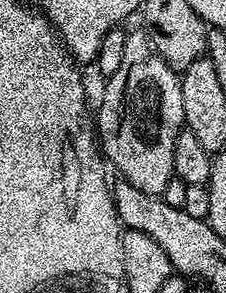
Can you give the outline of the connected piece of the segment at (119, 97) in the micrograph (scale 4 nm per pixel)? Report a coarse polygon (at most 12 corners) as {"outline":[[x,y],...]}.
{"outline":[[131,30],[96,111],[100,150],[140,193],[175,178],[179,72]]}

